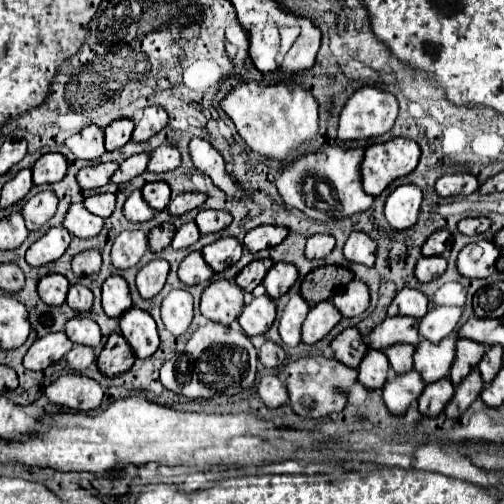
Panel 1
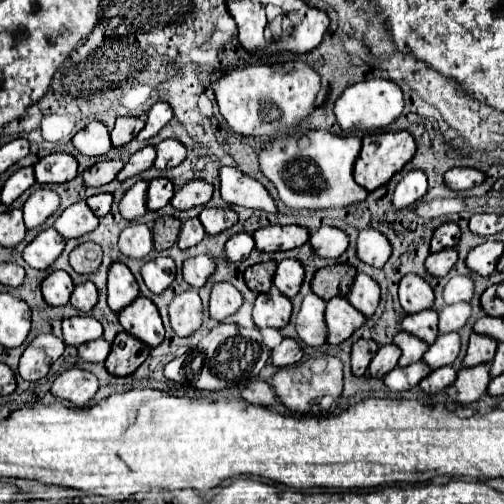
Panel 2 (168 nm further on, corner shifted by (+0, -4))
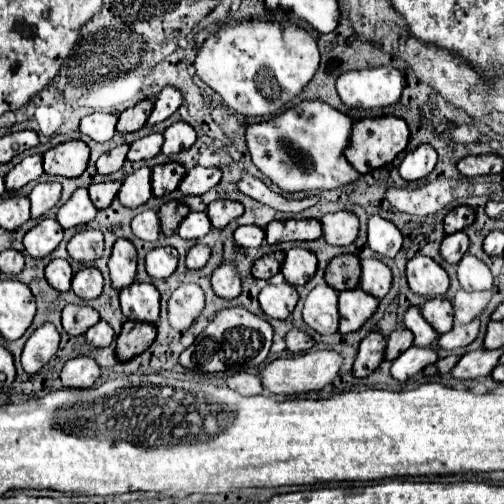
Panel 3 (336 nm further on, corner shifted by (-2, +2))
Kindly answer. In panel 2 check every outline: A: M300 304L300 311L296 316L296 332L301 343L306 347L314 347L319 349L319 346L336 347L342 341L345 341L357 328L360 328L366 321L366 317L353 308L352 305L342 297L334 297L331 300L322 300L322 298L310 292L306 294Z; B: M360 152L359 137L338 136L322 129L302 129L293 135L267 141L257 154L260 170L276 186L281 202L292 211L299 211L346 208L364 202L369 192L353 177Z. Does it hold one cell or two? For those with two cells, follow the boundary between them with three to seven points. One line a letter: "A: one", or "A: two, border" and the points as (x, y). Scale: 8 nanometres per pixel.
A: two, border (326, 301), (323, 310), (326, 345)
B: one

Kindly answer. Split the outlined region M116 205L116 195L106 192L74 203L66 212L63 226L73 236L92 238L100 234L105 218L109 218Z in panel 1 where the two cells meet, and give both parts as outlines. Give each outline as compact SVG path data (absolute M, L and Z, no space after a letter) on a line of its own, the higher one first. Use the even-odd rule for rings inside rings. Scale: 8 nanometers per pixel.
M106 192L84 199L84 207L99 218L109 218L116 205L116 195Z
M83 201L74 203L66 212L63 226L73 236L78 238L92 238L100 234L104 226L105 219L91 214L84 207Z

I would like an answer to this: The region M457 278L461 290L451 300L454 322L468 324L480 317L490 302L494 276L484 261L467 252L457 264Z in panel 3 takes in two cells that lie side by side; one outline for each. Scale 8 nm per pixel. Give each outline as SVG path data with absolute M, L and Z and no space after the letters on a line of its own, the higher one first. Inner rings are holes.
M469 252L457 264L457 278L461 289L466 291L484 291L493 288L494 276L490 267Z
M458 290L451 300L454 310L454 322L468 324L477 317L480 317L491 298L491 290Z

